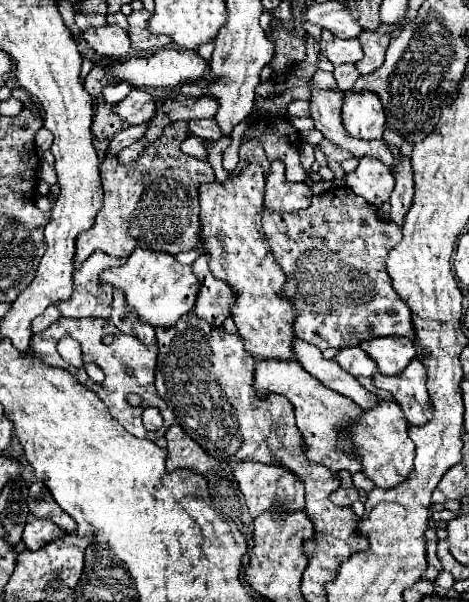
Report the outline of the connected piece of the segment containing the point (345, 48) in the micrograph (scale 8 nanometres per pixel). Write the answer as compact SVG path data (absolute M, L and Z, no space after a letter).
M322 29L320 49L332 65L356 63L356 61L362 59L362 47L360 47L358 39L340 39L326 29Z

